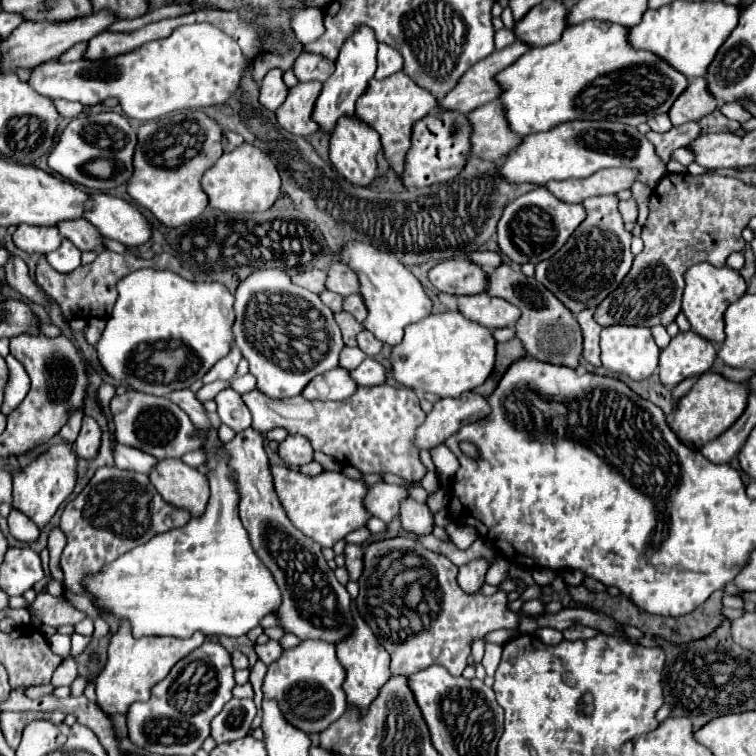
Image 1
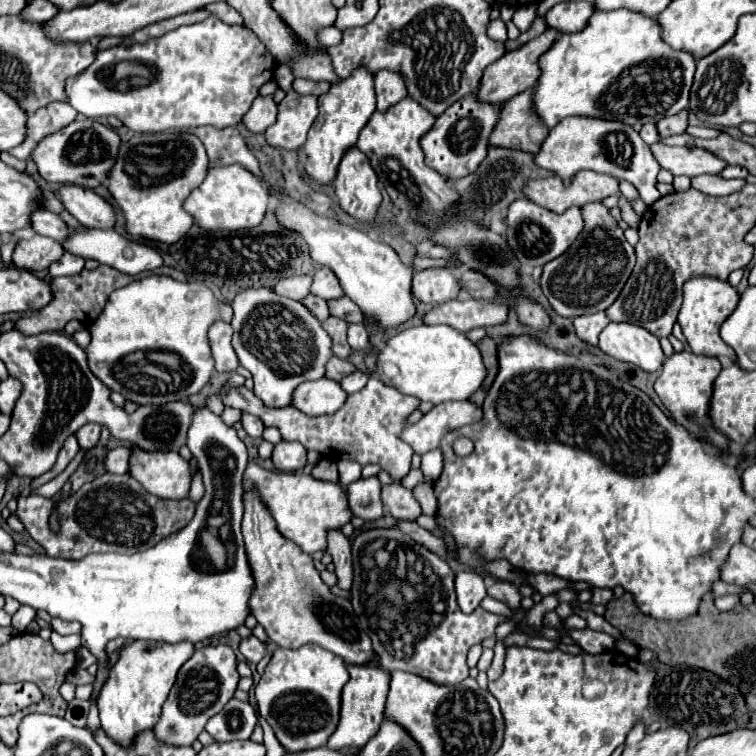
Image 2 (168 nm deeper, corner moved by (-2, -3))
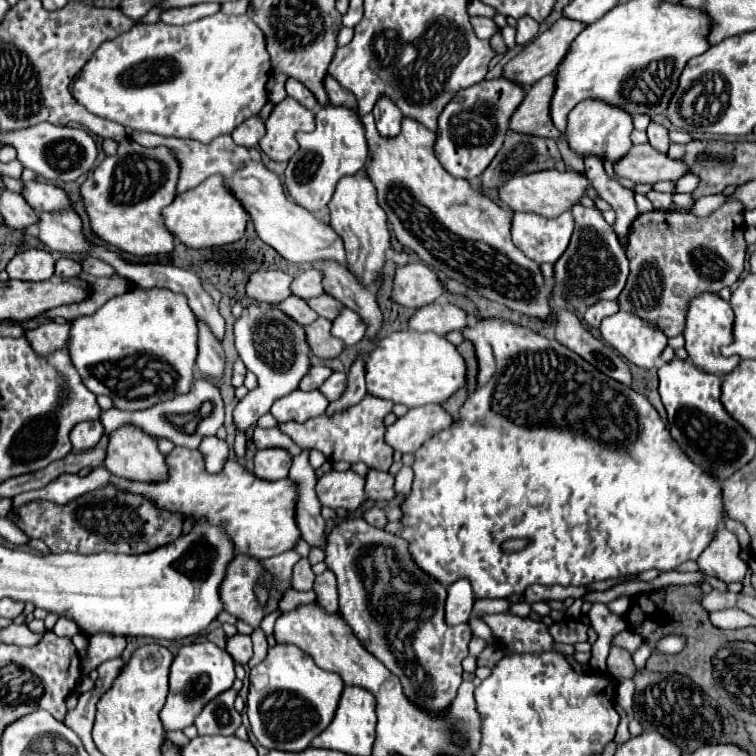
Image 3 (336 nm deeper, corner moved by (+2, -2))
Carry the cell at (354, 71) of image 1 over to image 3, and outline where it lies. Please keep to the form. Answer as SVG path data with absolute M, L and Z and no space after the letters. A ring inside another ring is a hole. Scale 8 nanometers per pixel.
M326 104L316 114L316 130L312 134L296 134L296 140L300 144L300 152L294 154L288 162L286 188L298 206L304 206L314 214L326 208L340 178L352 176L364 168L368 160L364 126L352 110Z

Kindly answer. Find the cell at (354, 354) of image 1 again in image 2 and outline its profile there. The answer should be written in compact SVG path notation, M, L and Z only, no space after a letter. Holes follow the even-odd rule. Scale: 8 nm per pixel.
M336 355L326 365L326 377L334 379L334 381L340 381L340 379L344 379L346 375L350 375L354 371L356 371L356 367L348 359L340 359Z

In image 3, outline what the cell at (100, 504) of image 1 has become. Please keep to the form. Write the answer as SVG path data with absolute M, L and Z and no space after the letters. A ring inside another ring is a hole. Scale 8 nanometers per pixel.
M116 488L94 490L66 506L54 502L30 502L26 506L14 508L8 512L8 518L14 520L30 538L46 542L52 552L78 552L78 554L96 554L96 552L122 552L122 554L144 554L174 542L182 532L182 518L166 510L158 510L152 502L120 492Z

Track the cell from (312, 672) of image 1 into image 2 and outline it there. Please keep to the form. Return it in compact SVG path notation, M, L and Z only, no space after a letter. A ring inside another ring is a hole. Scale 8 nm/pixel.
M318 645L300 649L276 649L260 683L256 701L260 713L274 729L278 741L288 751L304 751L326 745L340 719L340 693L348 681L346 663Z

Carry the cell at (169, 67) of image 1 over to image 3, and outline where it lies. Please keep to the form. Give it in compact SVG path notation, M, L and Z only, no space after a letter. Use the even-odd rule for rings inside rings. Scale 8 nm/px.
M218 12L184 26L168 26L164 22L134 24L132 30L120 34L116 40L104 42L96 50L92 60L76 74L70 92L86 110L100 118L134 130L210 144L222 134L232 134L246 118L260 114L268 102L266 82L270 72L266 40L252 18L248 14L228 16Z

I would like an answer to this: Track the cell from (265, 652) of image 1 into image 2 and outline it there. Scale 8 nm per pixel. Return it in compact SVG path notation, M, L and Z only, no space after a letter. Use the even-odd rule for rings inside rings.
M254 635L248 637L248 639L242 639L240 643L240 653L246 657L248 663L258 663L264 655L266 655L266 647L262 641L258 641Z

